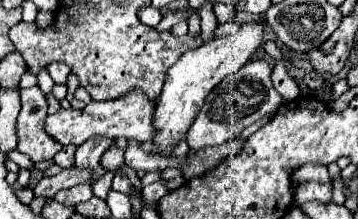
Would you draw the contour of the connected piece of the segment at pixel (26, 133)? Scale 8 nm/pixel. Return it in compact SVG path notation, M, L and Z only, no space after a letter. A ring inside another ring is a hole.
M39 87L19 91L21 95L21 113L17 119L17 149L31 157L33 163L53 159L57 151L61 151L61 143L57 143L45 131L47 117L47 99Z

